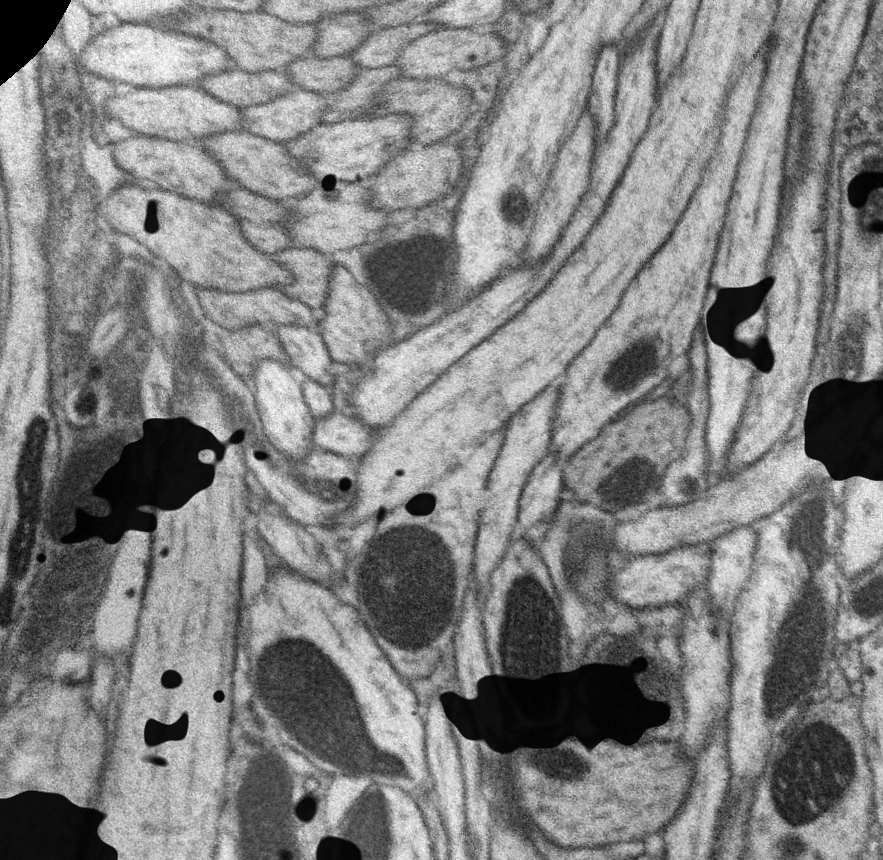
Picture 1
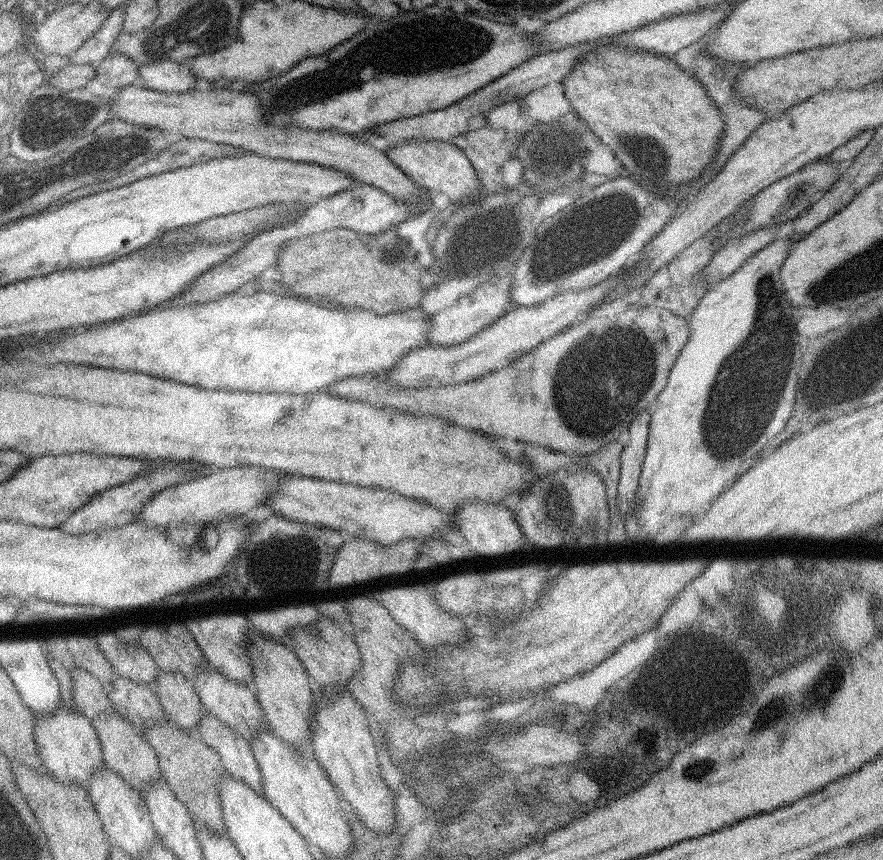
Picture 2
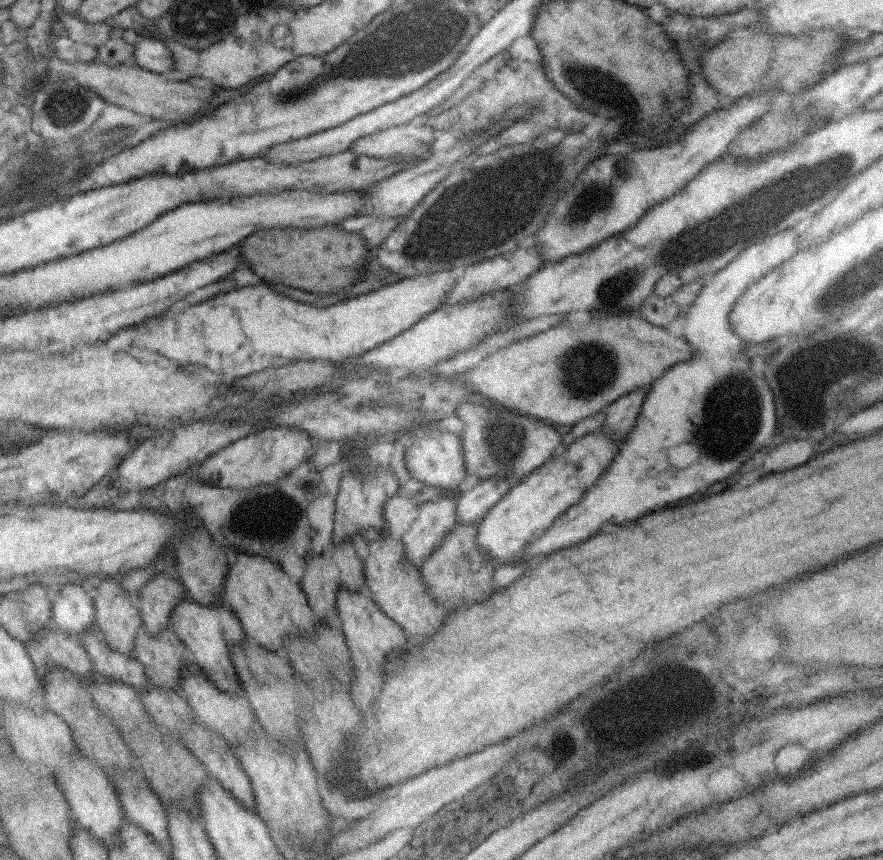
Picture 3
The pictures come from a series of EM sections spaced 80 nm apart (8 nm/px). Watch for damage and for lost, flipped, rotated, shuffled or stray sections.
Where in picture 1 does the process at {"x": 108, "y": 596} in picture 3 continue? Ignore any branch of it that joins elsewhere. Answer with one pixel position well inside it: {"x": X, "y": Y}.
{"x": 440, "y": 50}

